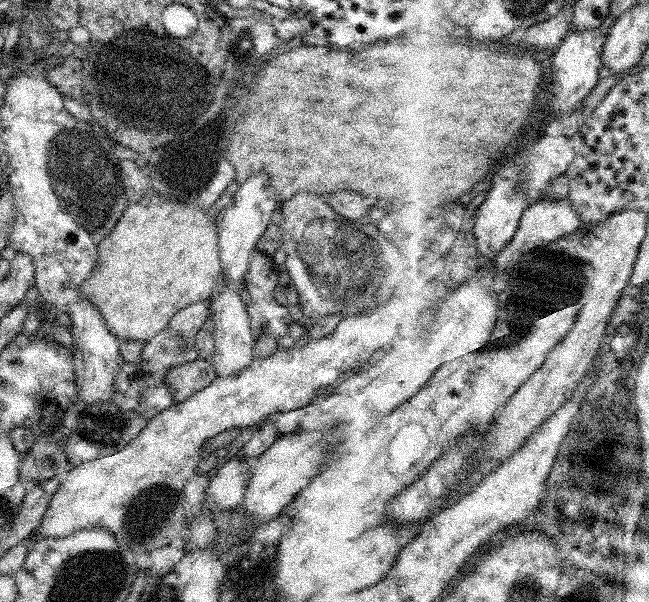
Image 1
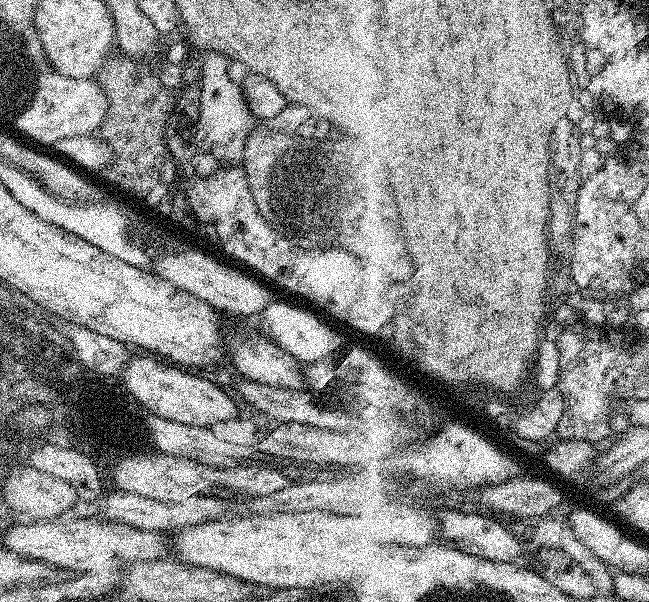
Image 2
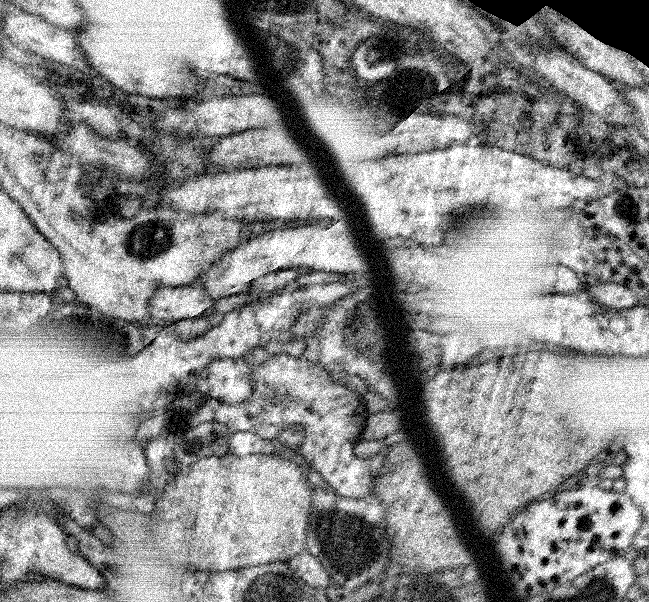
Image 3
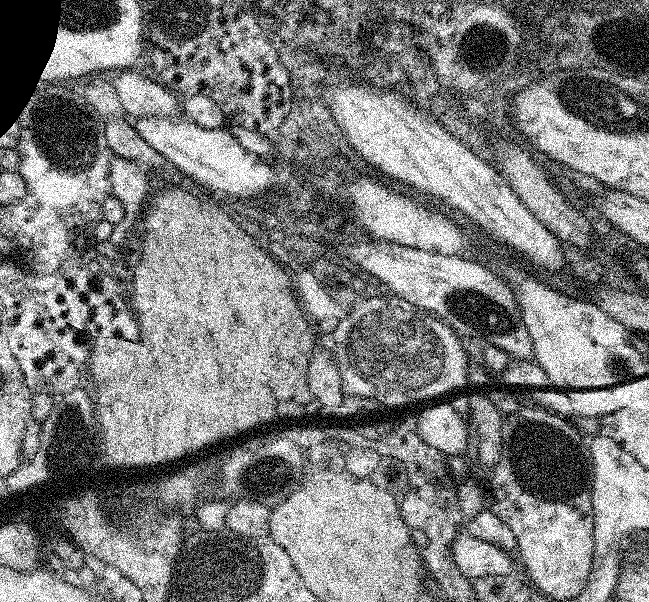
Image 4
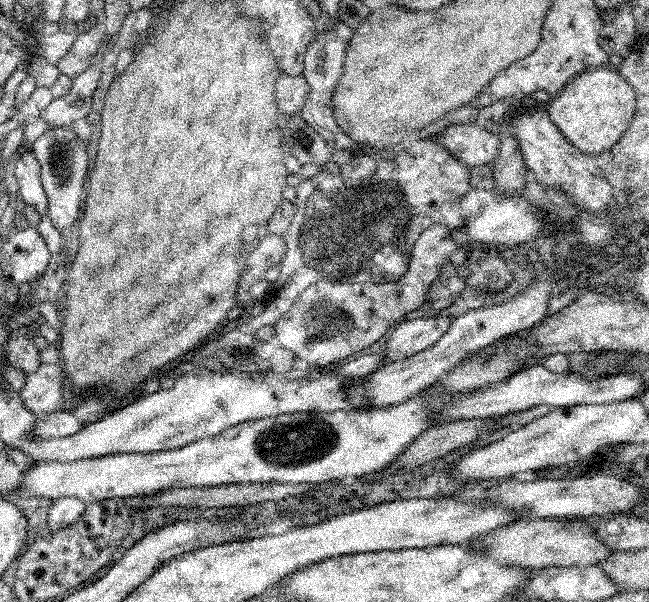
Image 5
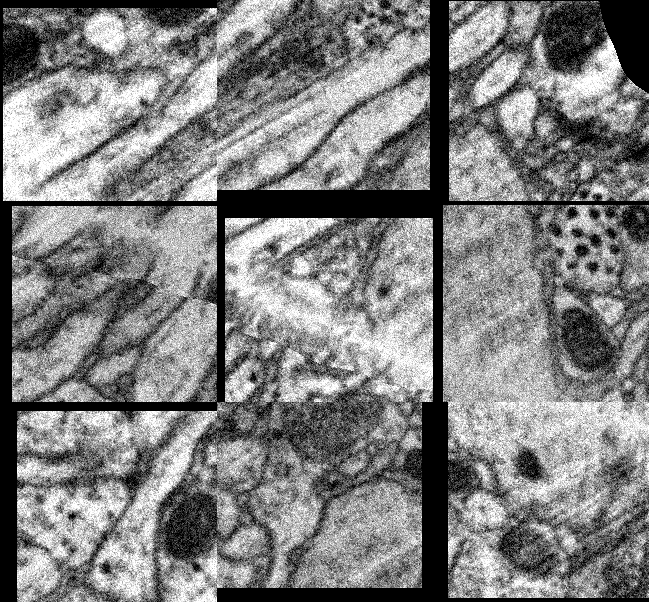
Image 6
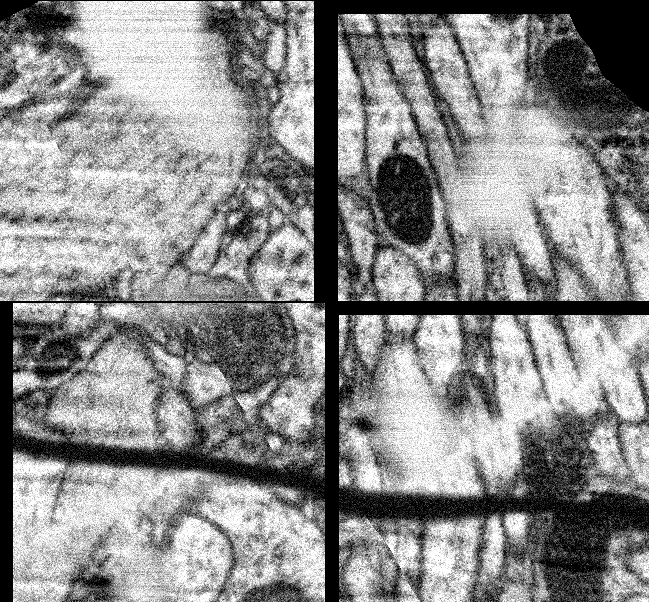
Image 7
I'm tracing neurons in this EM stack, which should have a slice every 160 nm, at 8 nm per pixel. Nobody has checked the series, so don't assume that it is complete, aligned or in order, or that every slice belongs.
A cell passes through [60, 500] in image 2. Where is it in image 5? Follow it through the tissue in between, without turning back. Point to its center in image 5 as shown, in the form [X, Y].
[632, 571]

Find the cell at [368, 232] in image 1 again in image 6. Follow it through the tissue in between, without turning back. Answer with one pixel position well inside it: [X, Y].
[292, 333]

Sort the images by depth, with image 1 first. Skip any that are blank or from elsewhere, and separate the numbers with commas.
1, 3, 4, 6, 5, 7, 2

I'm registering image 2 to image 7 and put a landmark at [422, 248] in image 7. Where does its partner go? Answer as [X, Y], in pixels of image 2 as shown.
[321, 364]

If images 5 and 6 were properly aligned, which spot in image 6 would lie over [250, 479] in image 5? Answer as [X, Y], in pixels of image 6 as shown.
[260, 120]

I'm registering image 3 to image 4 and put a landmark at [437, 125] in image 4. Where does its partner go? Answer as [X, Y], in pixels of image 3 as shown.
[430, 158]

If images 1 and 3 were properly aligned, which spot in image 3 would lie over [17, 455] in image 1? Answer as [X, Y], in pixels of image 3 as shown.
[26, 491]

